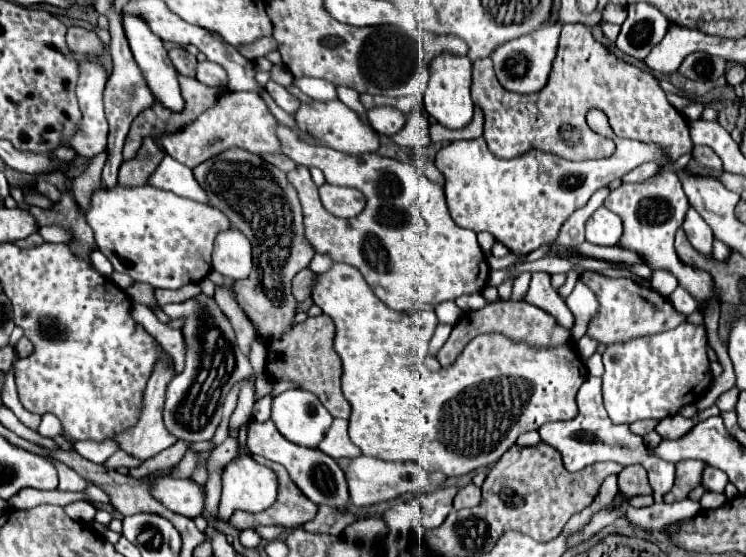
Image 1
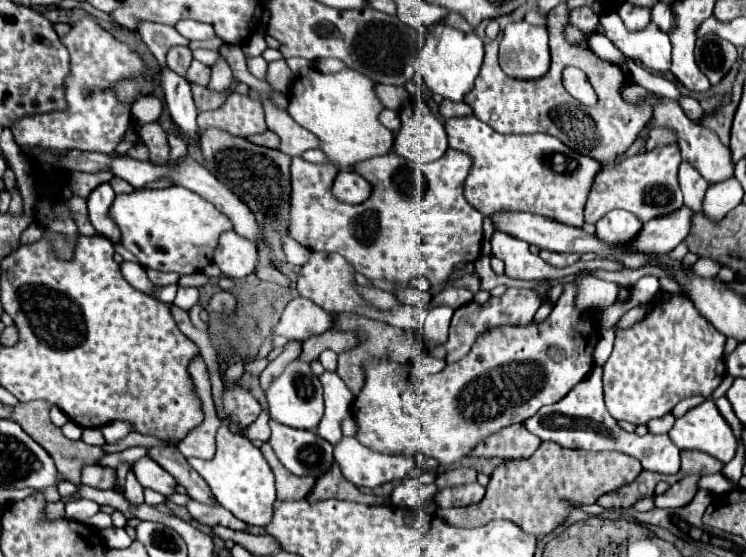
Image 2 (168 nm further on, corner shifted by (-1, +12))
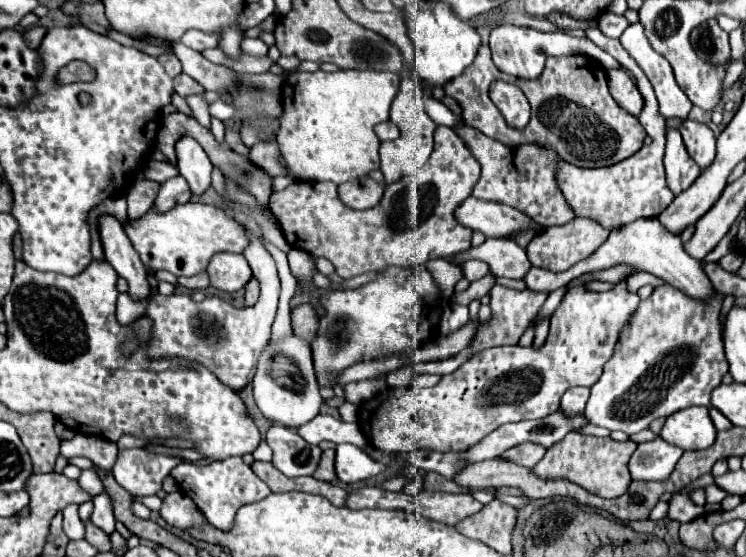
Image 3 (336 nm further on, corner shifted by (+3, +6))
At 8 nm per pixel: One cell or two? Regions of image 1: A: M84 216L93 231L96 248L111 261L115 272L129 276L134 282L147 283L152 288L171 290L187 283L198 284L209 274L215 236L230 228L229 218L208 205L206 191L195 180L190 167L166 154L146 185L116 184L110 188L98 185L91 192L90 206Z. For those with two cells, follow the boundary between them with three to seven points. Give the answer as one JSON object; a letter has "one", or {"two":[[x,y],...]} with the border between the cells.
{"A":{"two":[[148,183],[168,191],[171,190],[177,195],[207,204]]}}

